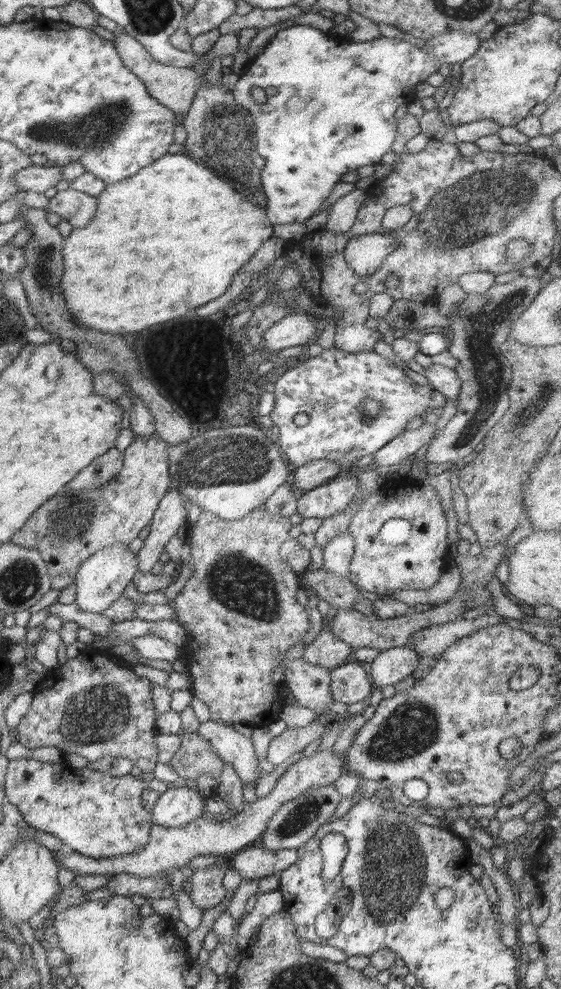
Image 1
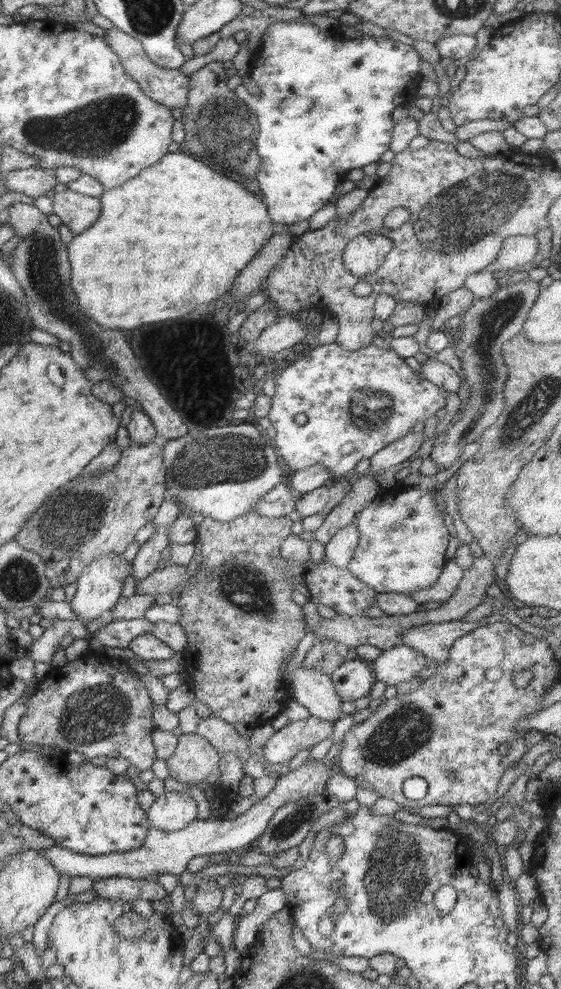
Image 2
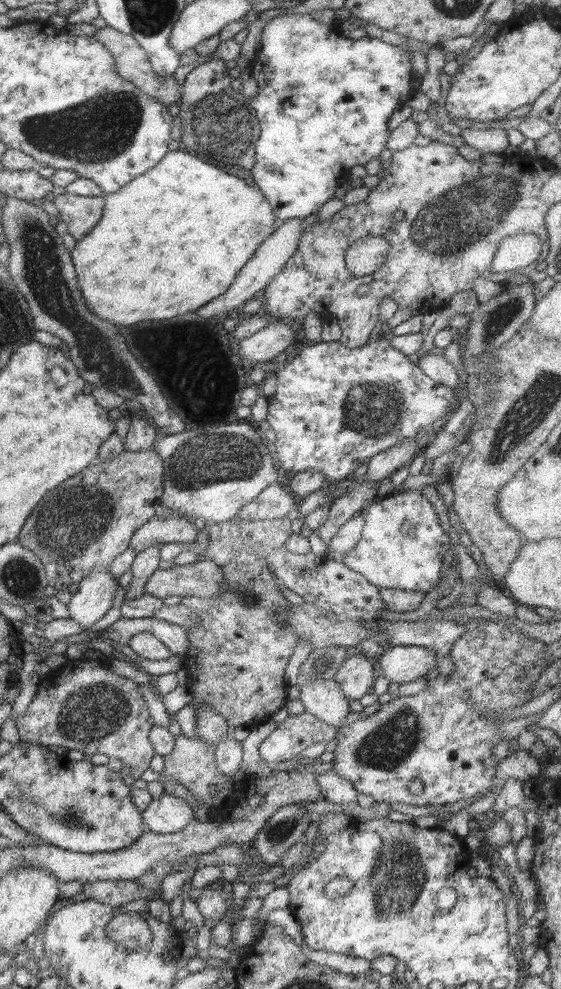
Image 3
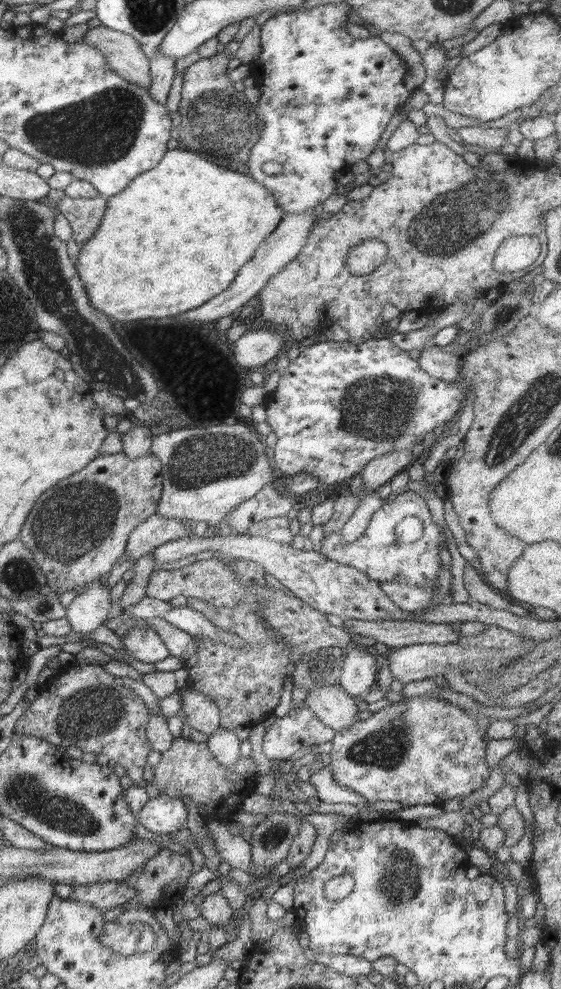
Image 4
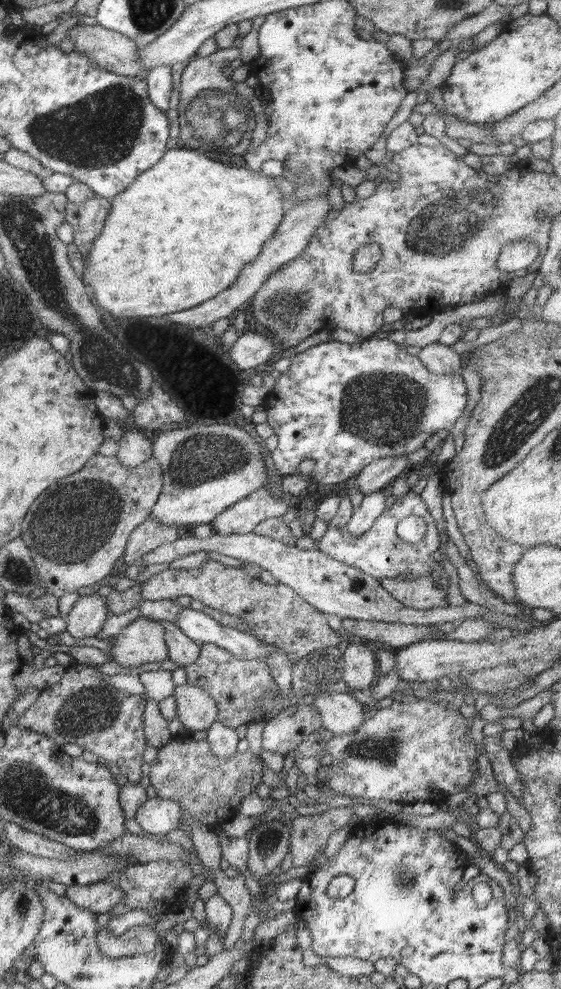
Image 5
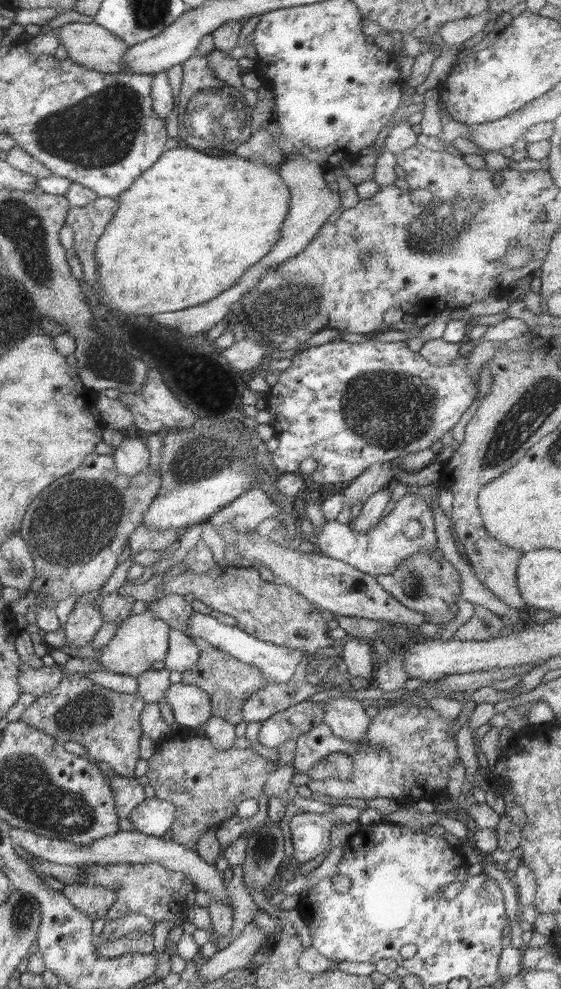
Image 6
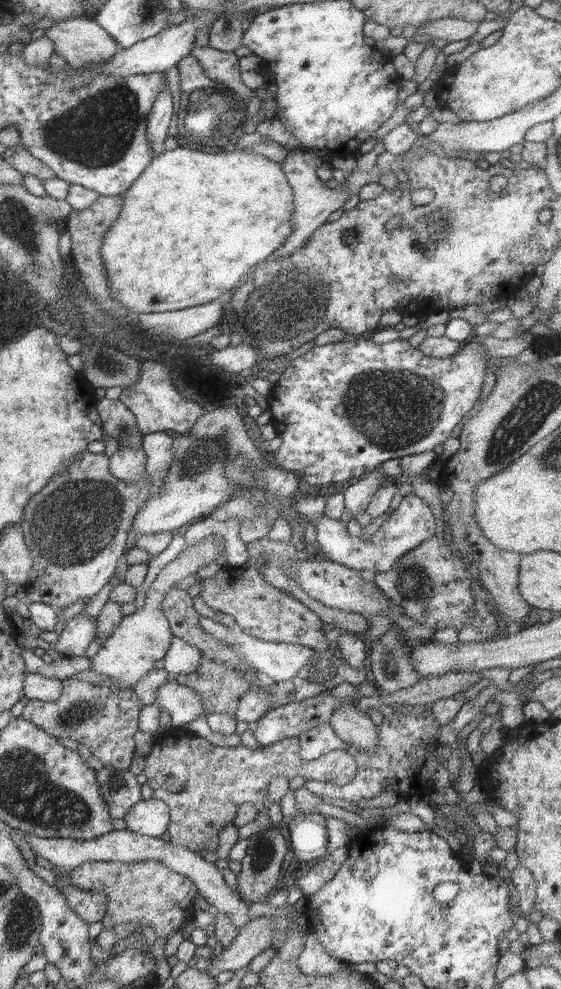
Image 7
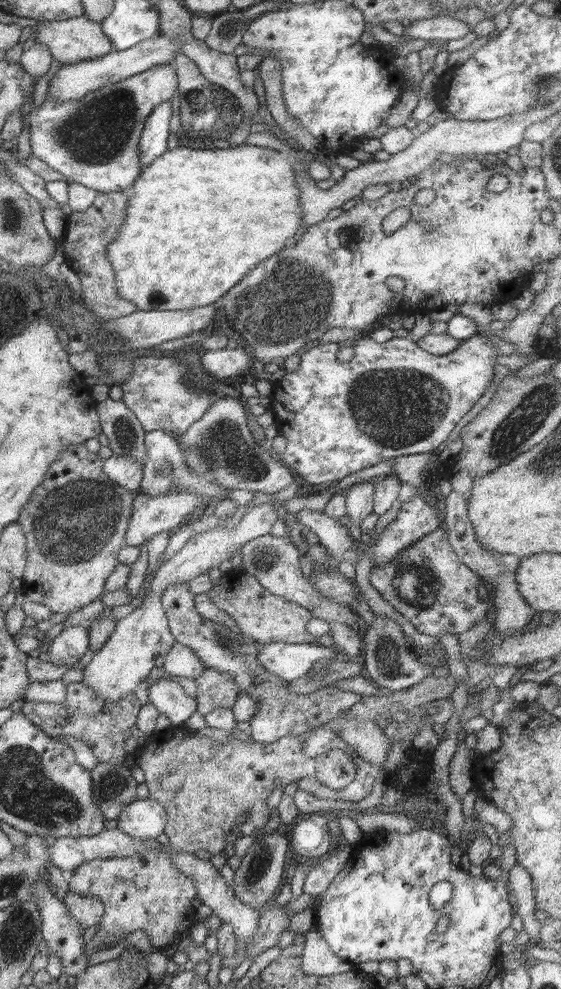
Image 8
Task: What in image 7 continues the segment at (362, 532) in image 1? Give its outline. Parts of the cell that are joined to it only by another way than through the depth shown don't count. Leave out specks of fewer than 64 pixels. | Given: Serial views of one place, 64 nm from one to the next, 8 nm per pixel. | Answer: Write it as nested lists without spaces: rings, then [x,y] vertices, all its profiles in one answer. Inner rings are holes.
[[[413,492],[403,497],[398,508],[390,514],[374,535],[352,536],[343,522],[326,516],[306,517],[306,524],[315,526],[317,532],[315,546],[320,548],[323,556],[328,556],[330,560],[345,564],[349,568],[369,576],[391,570],[398,558],[435,536],[437,526],[432,508],[426,504],[423,498],[416,496]]]

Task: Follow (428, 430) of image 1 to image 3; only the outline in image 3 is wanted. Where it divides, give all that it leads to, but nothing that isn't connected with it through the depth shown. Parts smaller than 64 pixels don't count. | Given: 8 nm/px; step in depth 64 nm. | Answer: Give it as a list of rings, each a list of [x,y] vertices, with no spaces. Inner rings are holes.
[[[408,438],[403,444],[392,446],[368,460],[365,478],[381,482],[391,477],[401,466],[409,464],[419,451],[416,438]]]

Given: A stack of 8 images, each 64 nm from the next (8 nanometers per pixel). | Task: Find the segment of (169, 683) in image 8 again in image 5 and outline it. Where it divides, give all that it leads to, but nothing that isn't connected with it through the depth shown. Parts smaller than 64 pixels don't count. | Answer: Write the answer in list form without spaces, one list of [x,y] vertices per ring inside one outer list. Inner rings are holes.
[[[182,684],[175,686],[172,697],[176,699],[177,716],[187,730],[208,730],[214,721],[217,720],[218,707],[216,701],[202,688],[192,686],[191,684]]]

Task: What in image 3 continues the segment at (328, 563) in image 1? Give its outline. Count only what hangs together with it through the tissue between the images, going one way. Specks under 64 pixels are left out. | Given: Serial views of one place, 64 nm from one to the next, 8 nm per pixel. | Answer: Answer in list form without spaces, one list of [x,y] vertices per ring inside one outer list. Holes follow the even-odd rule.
[[[366,508],[354,514],[346,524],[340,527],[336,536],[328,544],[328,549],[331,551],[331,554],[328,554],[327,558],[332,558],[340,563],[344,562],[344,556],[358,544],[362,534],[364,534],[365,518]]]

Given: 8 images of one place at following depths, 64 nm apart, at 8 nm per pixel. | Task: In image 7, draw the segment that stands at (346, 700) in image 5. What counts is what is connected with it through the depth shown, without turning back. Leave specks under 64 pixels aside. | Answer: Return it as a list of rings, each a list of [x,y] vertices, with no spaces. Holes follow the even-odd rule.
[[[356,701],[340,703],[334,709],[329,723],[346,744],[354,746],[358,751],[374,751],[374,745],[378,743],[376,725],[368,714],[356,707]]]

